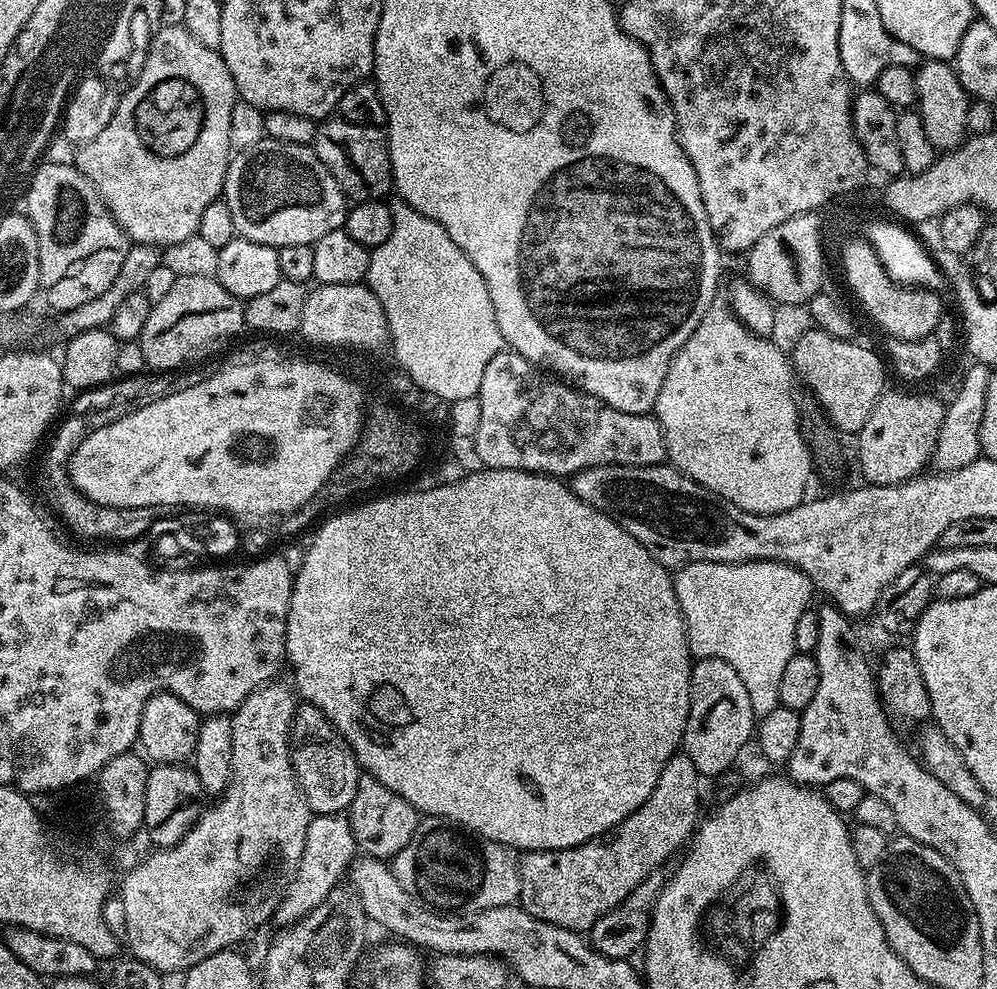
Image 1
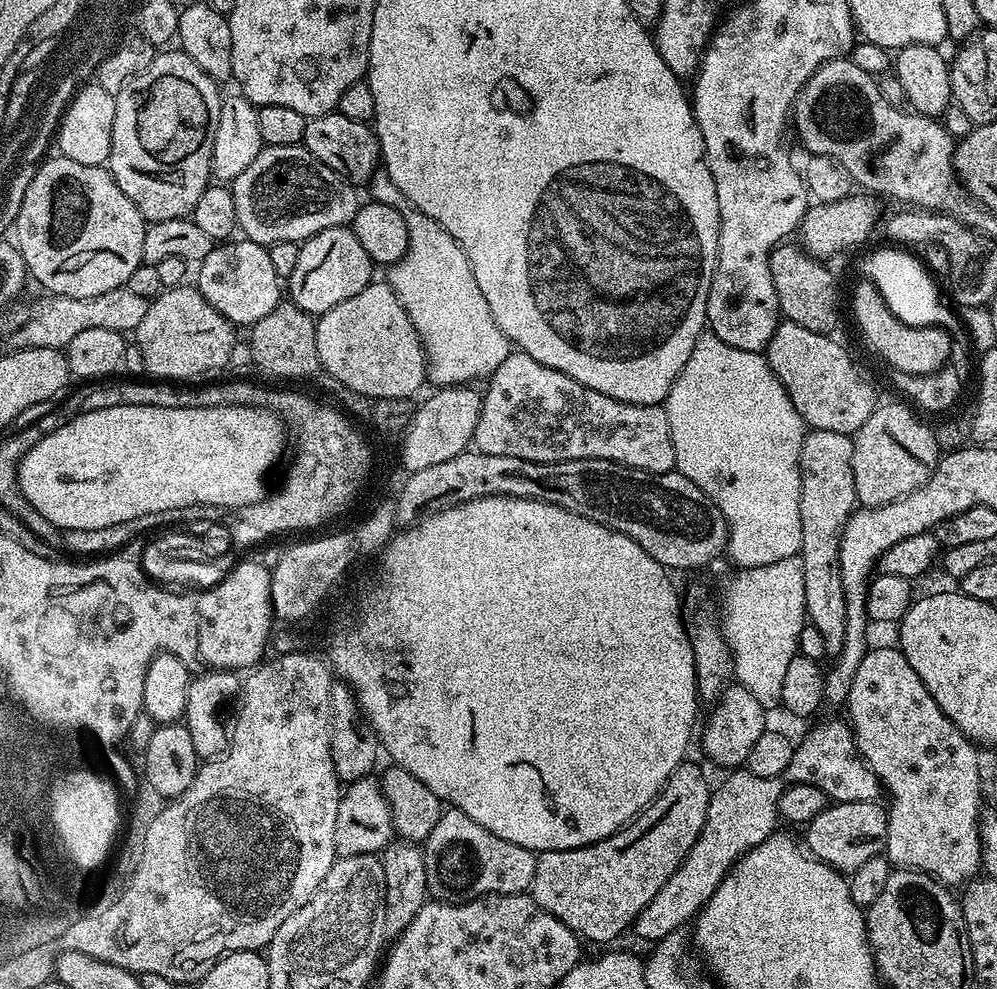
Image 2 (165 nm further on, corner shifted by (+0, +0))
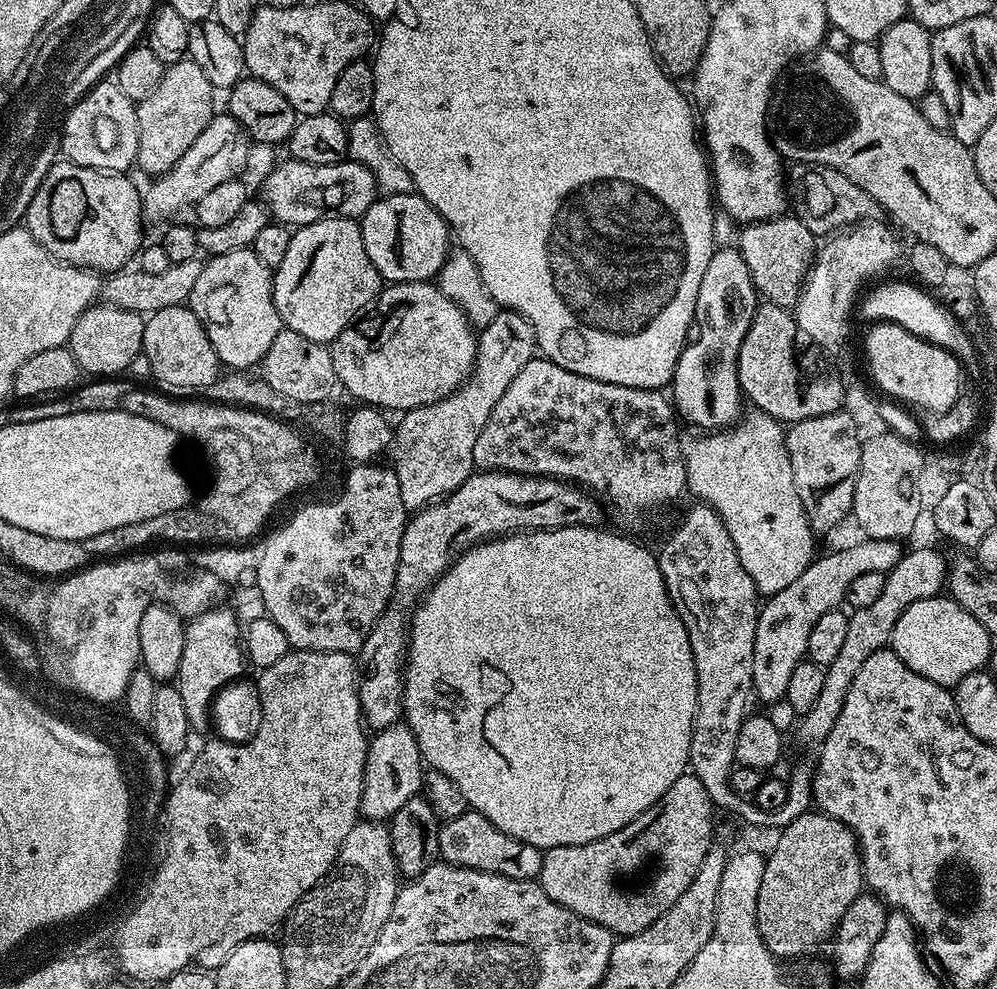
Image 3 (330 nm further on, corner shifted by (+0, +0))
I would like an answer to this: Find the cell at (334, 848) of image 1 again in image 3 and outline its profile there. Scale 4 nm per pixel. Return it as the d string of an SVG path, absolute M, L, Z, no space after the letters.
M406 722L379 729L368 741L360 816L372 822L391 821L392 815L423 789L426 765L420 747Z

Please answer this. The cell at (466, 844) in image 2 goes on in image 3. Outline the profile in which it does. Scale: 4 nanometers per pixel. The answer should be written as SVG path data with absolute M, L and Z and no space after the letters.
M466 810L458 814L458 818L443 821L438 834L440 860L446 864L462 866L470 870L497 872L500 876L515 880L536 880L542 870L544 852L530 846L530 842L522 842L518 838L510 838L494 822L490 822L482 814Z

